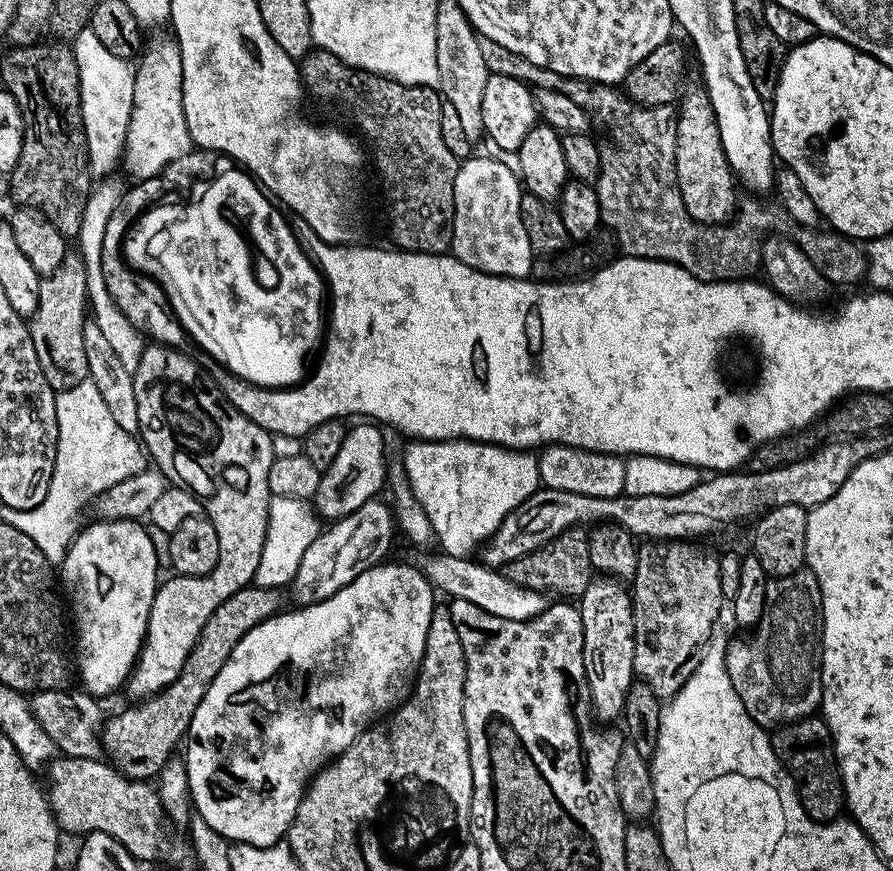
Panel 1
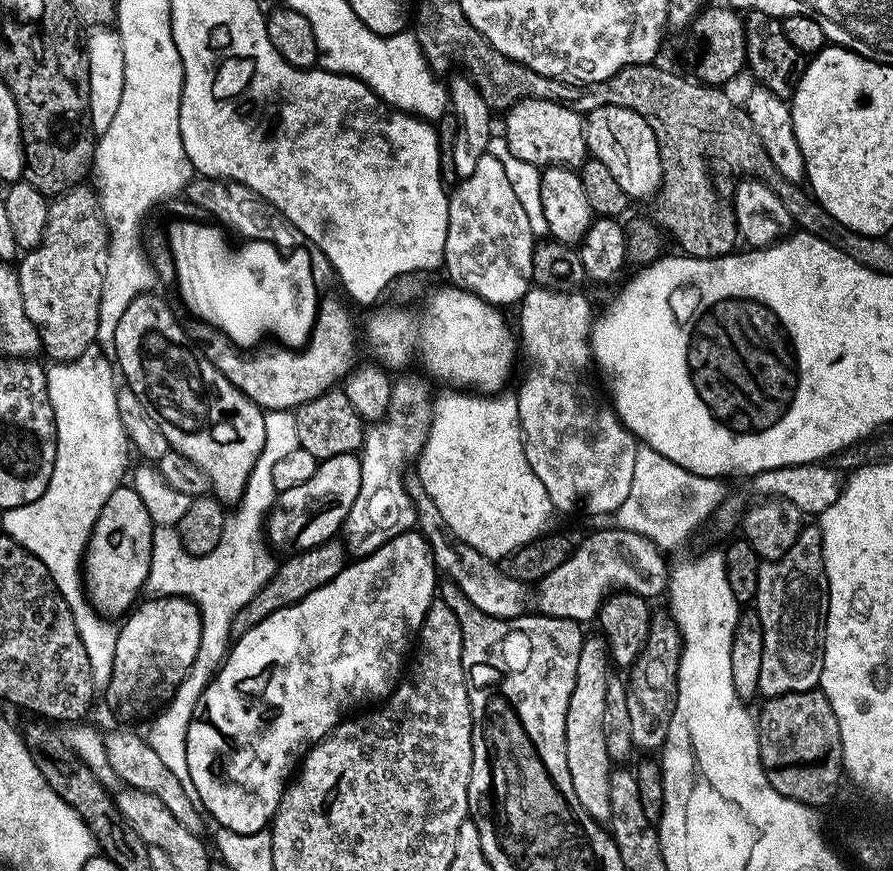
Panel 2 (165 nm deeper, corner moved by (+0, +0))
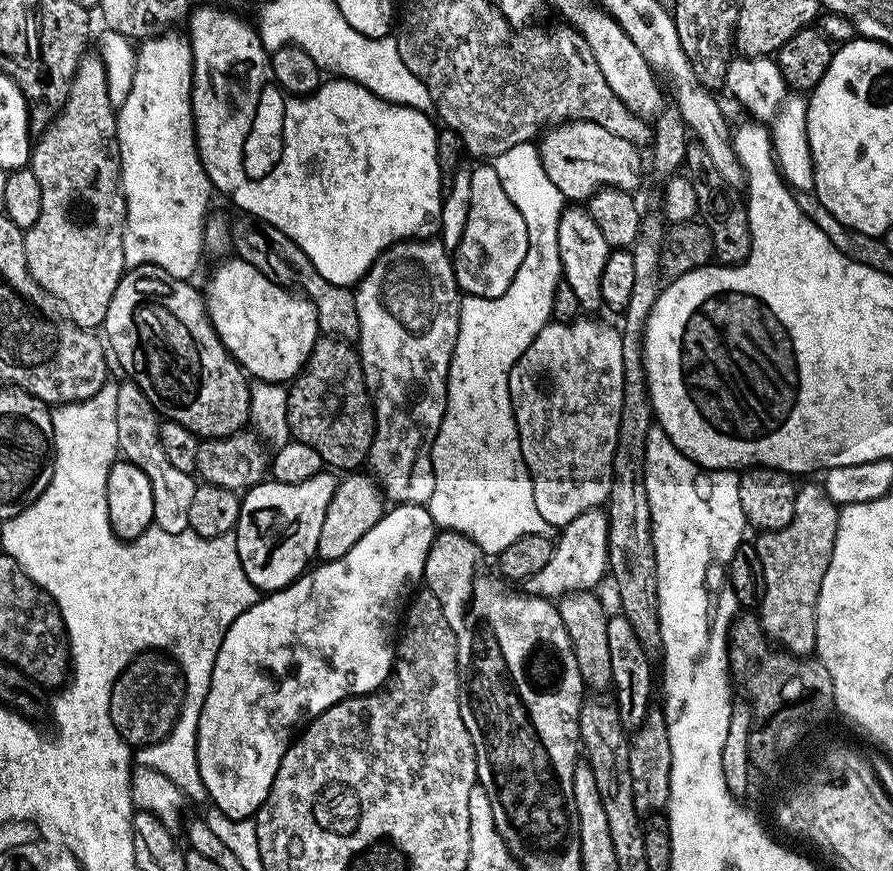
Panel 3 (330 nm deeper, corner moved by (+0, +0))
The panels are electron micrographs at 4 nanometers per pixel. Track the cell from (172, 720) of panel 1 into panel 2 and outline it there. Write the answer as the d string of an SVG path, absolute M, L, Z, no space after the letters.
M336 538L328 540L325 544L315 544L313 548L291 553L287 558L281 559L276 573L268 579L266 586L262 590L258 590L258 594L254 594L254 598L250 598L250 602L246 602L246 606L242 606L242 610L238 610L232 623L232 636L238 637L246 634L246 630L258 626L258 622L262 622L262 618L270 618L270 614L274 614L286 606L294 606L298 602L302 602L302 598L306 598L306 594L314 594L314 590L326 586L326 582L333 580L345 567L346 549L343 543Z

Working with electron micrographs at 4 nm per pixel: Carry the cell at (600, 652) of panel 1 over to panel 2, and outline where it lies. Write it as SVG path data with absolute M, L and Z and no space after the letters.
M589 635L578 654L578 670L574 678L574 694L566 706L566 766L570 769L570 783L582 810L590 818L601 822L612 819L610 810L610 774L614 765L606 750L606 686L610 679L608 643L603 635Z

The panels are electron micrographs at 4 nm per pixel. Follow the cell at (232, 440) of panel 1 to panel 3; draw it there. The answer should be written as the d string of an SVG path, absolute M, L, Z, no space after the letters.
M143 264L137 268L128 268L110 298L110 306L106 310L106 318L102 325L102 332L106 337L107 347L110 349L114 360L114 355L116 355L117 362L124 367L125 373L123 375L127 377L127 379L133 380L134 383L140 387L142 394L146 394L146 398L152 403L152 407L156 409L157 413L159 413L164 420L178 422L182 426L189 428L195 436L201 438L232 436L235 432L241 431L250 420L248 415L248 411L250 410L250 380L244 369L236 363L235 358L229 354L224 343L218 338L218 334L214 330L214 326L208 317L208 307L204 304L201 289L199 287L196 289L194 285L195 283L187 280L179 280L170 274L166 274L166 270L162 270L153 264Z

